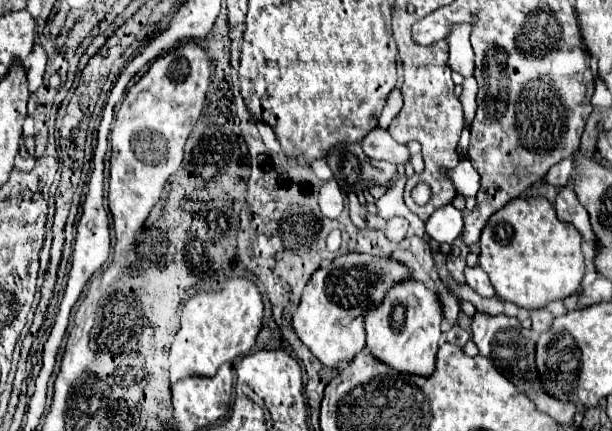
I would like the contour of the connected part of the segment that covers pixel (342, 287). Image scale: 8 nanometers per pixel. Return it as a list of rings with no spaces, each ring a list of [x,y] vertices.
[[[350,252],[334,258],[328,266],[318,268],[302,292],[302,302],[292,318],[292,326],[310,348],[310,352],[326,366],[340,366],[354,360],[364,350],[364,318],[382,304],[386,292],[404,280],[412,280],[410,270],[390,258]]]

